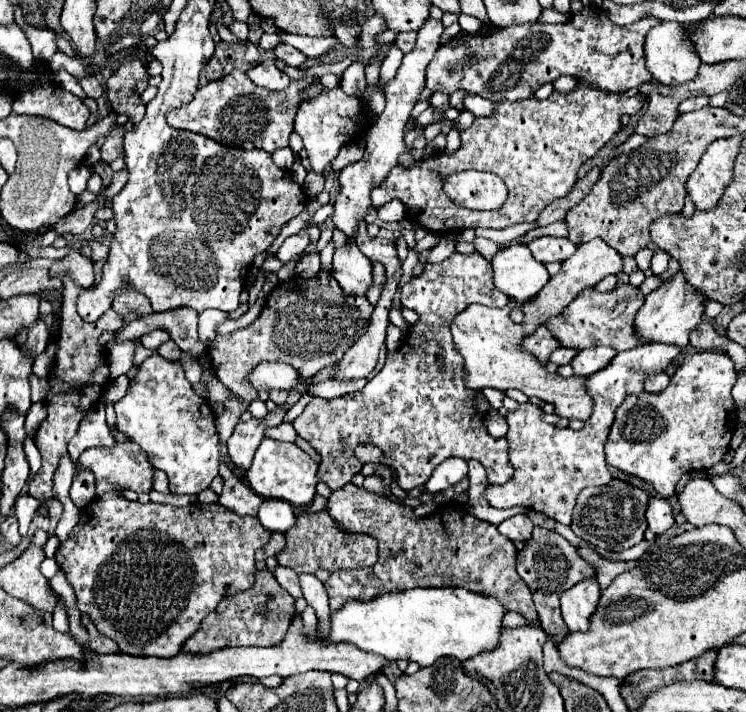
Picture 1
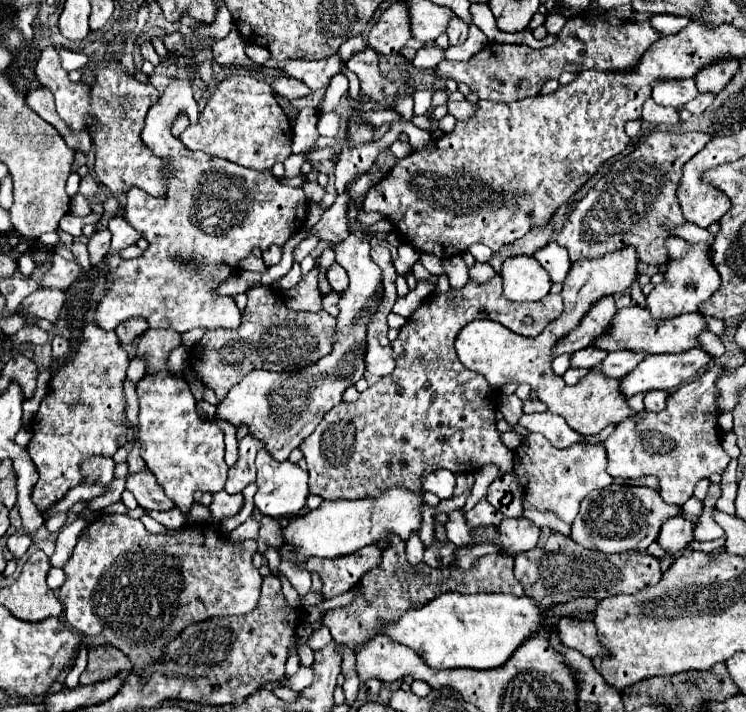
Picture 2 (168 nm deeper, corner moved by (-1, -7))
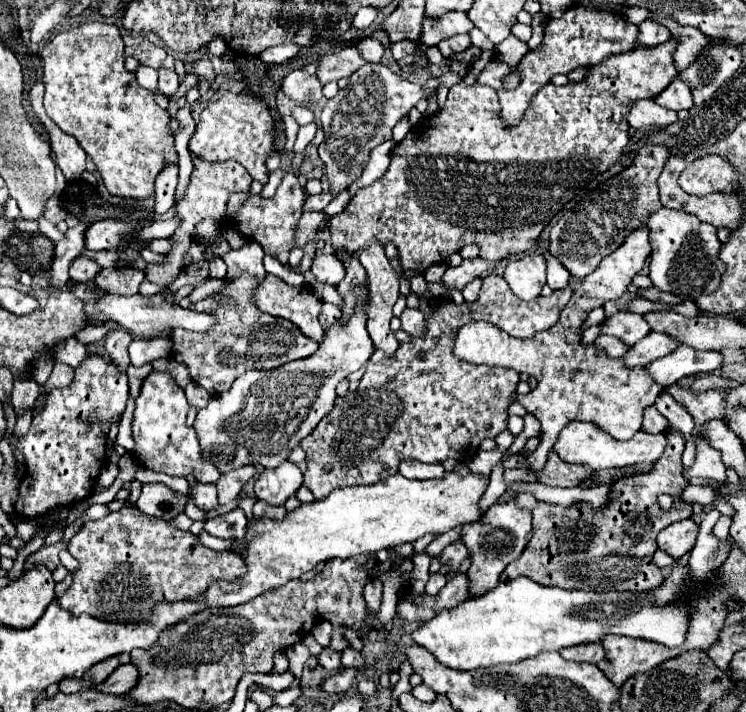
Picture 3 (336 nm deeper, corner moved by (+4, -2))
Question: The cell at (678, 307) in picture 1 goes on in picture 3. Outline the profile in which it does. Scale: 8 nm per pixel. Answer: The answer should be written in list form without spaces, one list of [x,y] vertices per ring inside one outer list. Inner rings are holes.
[[[661,208],[647,222],[651,240],[651,264],[649,278],[655,288],[679,296],[681,300],[693,300],[697,294],[709,294],[717,290],[719,278],[725,272],[719,260],[721,240],[717,238],[717,228],[711,224],[697,222],[693,214]]]

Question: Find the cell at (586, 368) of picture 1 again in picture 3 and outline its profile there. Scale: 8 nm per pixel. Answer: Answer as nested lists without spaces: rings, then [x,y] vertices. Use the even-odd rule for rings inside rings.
[[[649,332],[635,346],[631,346],[625,352],[625,356],[621,356],[621,360],[625,362],[625,366],[637,368],[637,366],[649,364],[653,358],[661,358],[661,356],[673,352],[677,346],[679,344],[677,342],[671,342],[669,336],[657,334],[657,332]]]

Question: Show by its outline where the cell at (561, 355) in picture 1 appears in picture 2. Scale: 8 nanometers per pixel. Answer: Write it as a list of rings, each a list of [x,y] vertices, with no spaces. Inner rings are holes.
[[[586,347],[578,353],[572,355],[572,367],[594,367],[598,363],[602,363],[602,359],[608,355],[608,351],[600,351],[596,347]]]

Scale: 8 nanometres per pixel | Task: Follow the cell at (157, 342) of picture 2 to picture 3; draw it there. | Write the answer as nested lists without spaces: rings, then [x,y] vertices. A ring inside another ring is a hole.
[[[133,364],[127,366],[127,376],[129,376],[129,390],[131,390],[131,396],[137,398],[139,388],[141,388],[141,382],[143,382],[143,378],[145,378],[151,370],[153,370],[151,364],[145,364],[145,366],[141,366],[141,368],[135,368]]]

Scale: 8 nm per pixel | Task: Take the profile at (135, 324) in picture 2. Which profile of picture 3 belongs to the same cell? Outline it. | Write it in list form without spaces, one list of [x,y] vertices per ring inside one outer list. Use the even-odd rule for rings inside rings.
[[[111,330],[111,332],[105,336],[105,348],[107,348],[111,360],[113,360],[121,370],[125,370],[125,366],[129,364],[127,346],[129,346],[131,340],[133,340],[133,336],[131,336],[127,330]]]

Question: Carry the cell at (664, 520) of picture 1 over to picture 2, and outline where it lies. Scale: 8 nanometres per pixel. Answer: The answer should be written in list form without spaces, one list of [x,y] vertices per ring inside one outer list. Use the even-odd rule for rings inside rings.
[[[672,517],[668,519],[658,535],[658,545],[672,557],[684,549],[688,549],[688,545],[694,539],[694,523],[684,519],[684,517]]]

